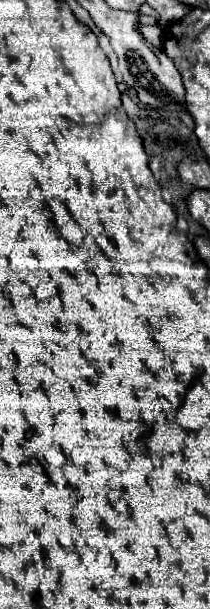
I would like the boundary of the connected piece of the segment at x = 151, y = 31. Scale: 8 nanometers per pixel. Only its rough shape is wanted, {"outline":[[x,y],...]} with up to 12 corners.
{"outline":[[142,25],[142,35],[152,45],[164,43],[160,25]]}

